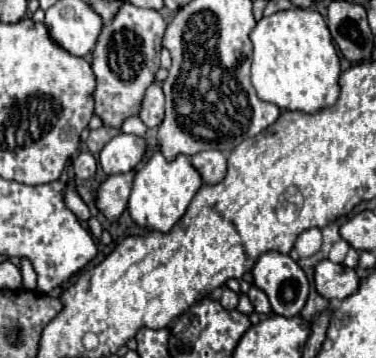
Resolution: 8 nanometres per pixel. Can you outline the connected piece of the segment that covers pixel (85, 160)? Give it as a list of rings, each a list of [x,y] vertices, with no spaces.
[[[90,151],[80,153],[74,159],[74,173],[80,179],[90,179],[96,173],[96,167],[98,167],[98,163],[96,163],[96,159],[94,159],[94,155]]]

